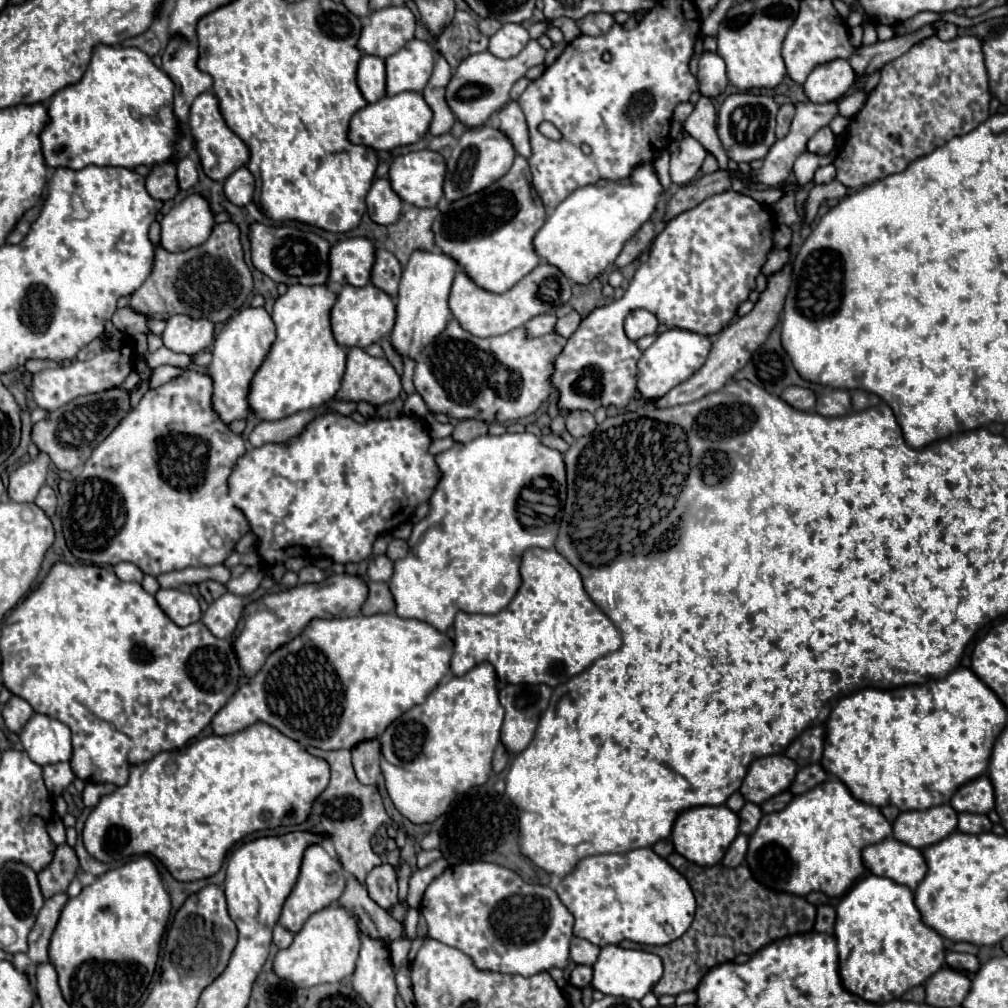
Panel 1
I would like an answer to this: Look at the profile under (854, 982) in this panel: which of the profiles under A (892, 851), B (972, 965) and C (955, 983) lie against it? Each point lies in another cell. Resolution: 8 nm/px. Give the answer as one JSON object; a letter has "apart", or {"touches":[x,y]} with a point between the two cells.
{"A":{"touches":[892,879]},"B":{"touches":[944,957]},"C":{"touches":[935,973]}}

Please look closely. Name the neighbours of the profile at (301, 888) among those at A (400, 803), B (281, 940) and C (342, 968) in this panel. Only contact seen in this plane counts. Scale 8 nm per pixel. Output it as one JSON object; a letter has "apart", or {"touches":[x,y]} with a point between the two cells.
{"A":"apart","B":{"touches":[285,927]},"C":{"touches":[311,915]}}

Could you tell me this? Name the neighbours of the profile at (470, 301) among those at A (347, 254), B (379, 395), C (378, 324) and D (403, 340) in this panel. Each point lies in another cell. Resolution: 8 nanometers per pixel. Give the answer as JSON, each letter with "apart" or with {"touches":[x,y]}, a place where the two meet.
{"A":"apart","B":"apart","C":"apart","D":{"touches":[449,293]}}

